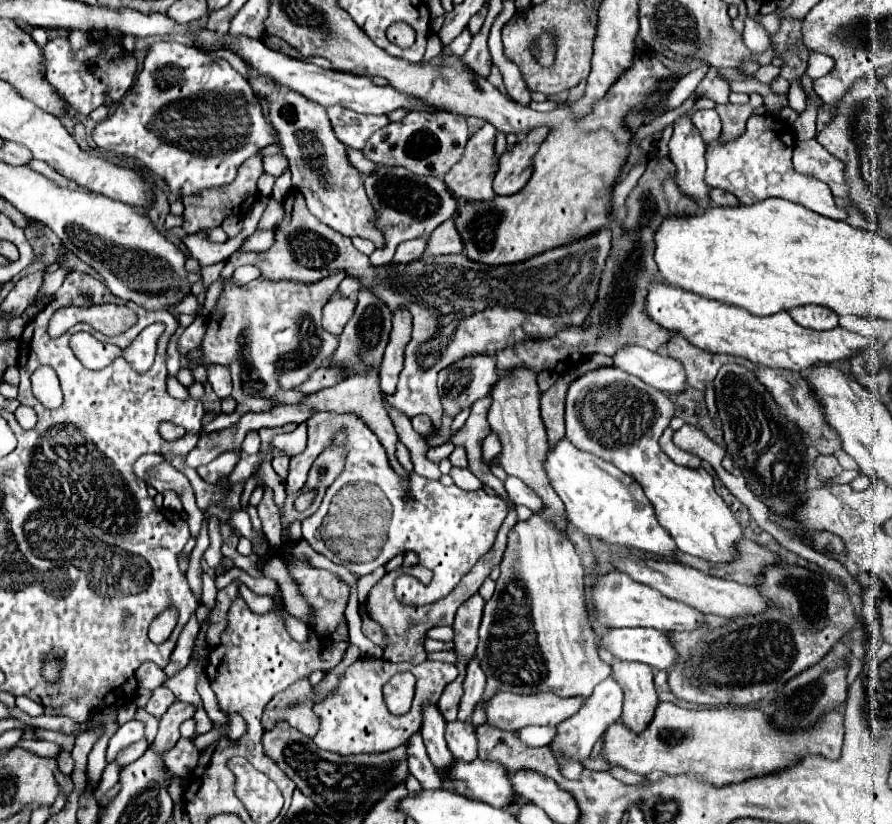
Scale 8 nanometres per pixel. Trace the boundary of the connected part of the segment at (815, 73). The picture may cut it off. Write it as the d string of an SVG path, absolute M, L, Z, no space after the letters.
M815 52L809 56L809 66L807 66L806 72L811 78L821 78L821 76L829 74L833 68L835 68L835 60L831 56Z

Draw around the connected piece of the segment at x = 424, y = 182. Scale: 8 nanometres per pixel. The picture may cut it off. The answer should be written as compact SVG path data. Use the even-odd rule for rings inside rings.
M377 164L375 172L365 176L365 192L371 206L377 210L377 228L385 236L385 250L389 250L389 254L395 252L403 240L431 234L457 210L457 202L443 180L437 176L415 176L403 166Z

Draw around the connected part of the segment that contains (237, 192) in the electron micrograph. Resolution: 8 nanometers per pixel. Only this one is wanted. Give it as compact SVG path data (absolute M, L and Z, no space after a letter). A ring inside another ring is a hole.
M253 156L247 162L243 162L243 166L239 168L239 174L235 178L235 182L231 182L231 186L221 186L219 190L203 190L203 194L195 194L191 198L183 200L185 212L183 212L183 230L203 230L203 228L215 228L221 226L221 222L229 216L237 216L243 218L247 216L249 208L257 202L257 180L263 174L263 166L261 166L261 158Z

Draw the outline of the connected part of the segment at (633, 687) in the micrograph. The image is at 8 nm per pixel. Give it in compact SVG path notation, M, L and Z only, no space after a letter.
M615 660L611 668L611 678L615 678L625 694L621 720L631 730L639 732L643 726L647 726L647 722L651 722L651 714L659 702L653 686L653 670L643 662L627 660Z

